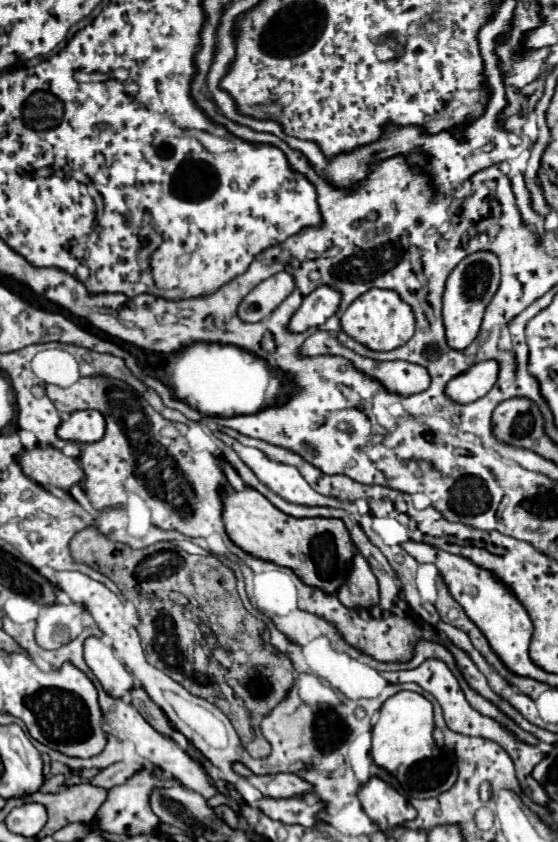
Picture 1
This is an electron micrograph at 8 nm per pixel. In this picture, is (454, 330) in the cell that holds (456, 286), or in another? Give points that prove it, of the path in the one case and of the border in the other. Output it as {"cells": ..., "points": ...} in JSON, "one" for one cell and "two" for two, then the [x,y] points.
{"cells":"one","points":[[451,322]]}

